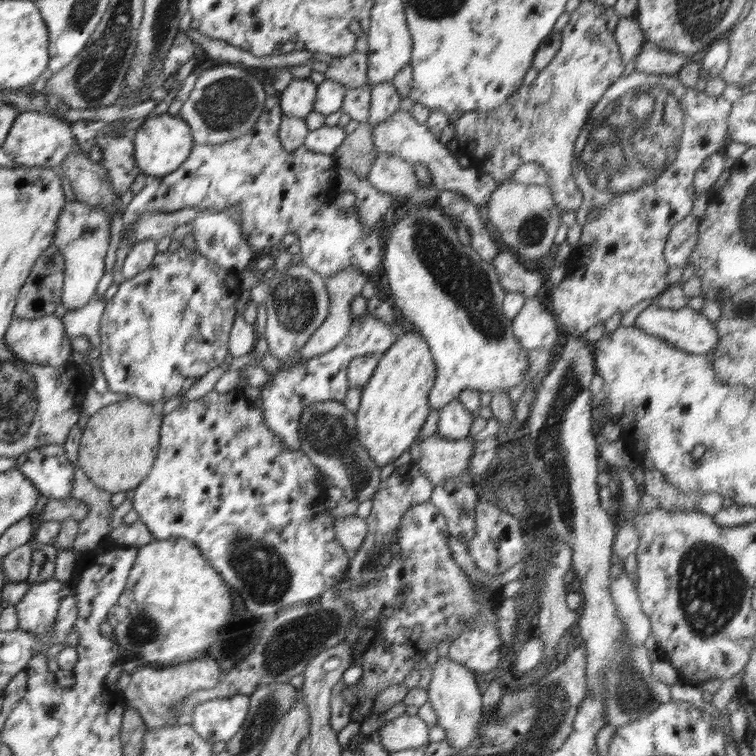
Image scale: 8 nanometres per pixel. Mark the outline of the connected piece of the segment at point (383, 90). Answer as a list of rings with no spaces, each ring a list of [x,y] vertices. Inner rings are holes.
[[[391,82],[375,84],[371,89],[371,106],[366,123],[370,127],[382,124],[398,111],[401,96]]]

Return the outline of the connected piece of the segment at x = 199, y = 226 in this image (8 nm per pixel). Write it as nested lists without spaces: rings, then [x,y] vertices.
[[[212,210],[198,213],[190,222],[192,237],[196,250],[208,260],[231,272],[239,272],[244,268],[251,268],[256,254],[251,249],[251,242],[244,239],[238,222],[231,219],[226,212],[214,213]]]

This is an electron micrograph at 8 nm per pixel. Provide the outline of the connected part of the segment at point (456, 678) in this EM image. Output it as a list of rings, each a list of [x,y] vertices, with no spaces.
[[[448,655],[439,657],[433,670],[428,689],[428,702],[437,714],[437,725],[446,730],[446,740],[453,749],[465,749],[477,740],[483,715],[483,702],[476,683],[475,672],[454,662]]]

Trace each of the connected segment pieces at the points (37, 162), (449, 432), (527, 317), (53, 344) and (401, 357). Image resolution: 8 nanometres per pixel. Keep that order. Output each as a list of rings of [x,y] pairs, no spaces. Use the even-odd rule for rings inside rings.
[[[38,111],[18,112],[17,119],[12,123],[8,136],[1,146],[14,163],[24,166],[44,166],[57,168],[73,151],[77,141],[70,129],[70,123],[54,118],[49,113]]]
[[[458,400],[449,402],[440,410],[437,424],[438,436],[448,440],[466,439],[470,436],[471,412]]]
[[[538,297],[525,299],[520,312],[510,320],[514,336],[526,350],[550,350],[554,355],[560,339],[559,325]]]
[[[55,315],[40,318],[13,318],[5,332],[5,345],[20,359],[42,366],[60,366],[71,358],[71,342],[64,332],[63,320]]]
[[[406,328],[405,335],[398,339],[379,360],[370,380],[362,389],[361,401],[356,415],[356,433],[358,443],[366,449],[368,457],[380,467],[393,464],[406,450],[410,449],[415,440],[422,434],[422,425],[426,422],[431,408],[429,392],[436,378],[436,367],[432,353],[424,338],[415,329]]]

